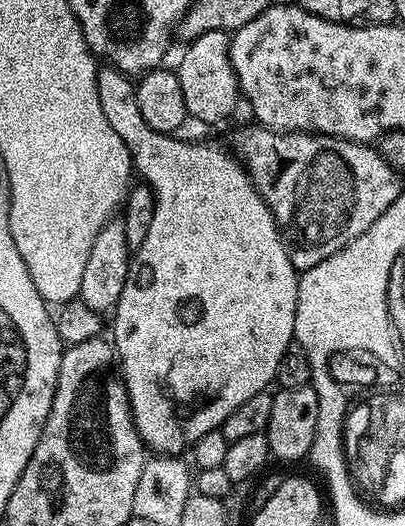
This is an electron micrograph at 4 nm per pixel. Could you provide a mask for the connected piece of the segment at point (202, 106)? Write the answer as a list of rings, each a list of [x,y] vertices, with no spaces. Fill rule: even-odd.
[[[225,31],[201,33],[201,37],[186,44],[179,59],[177,74],[181,81],[181,93],[185,96],[185,109],[192,120],[199,123],[219,123],[230,120],[233,105],[241,92],[235,70],[231,64],[231,35]]]

